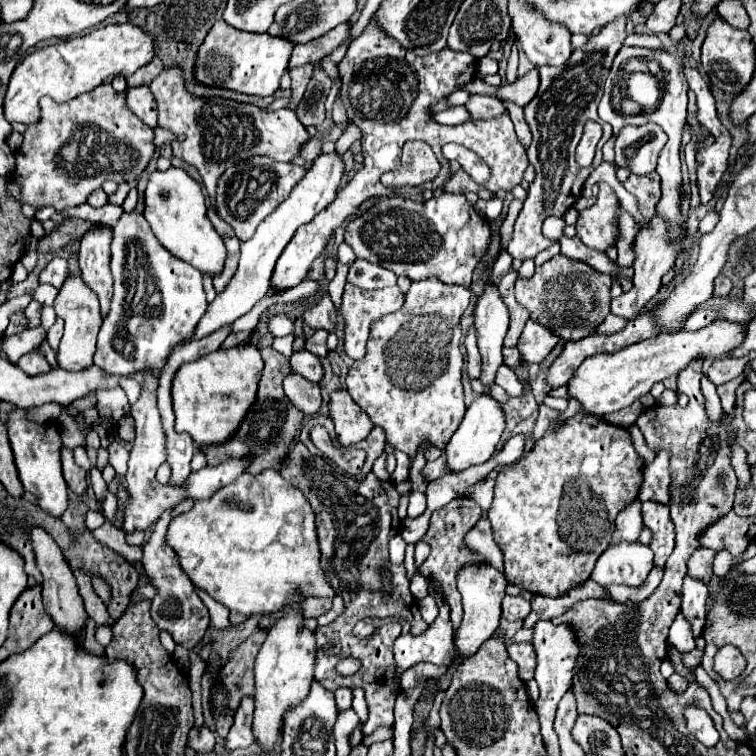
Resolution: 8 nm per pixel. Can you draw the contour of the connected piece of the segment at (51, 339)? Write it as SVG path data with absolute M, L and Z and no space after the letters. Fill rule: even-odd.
M56 319L56 323L48 329L48 335L46 335L46 339L48 339L48 343L52 345L52 349L54 349L54 351L58 349L60 337L62 337L62 319Z

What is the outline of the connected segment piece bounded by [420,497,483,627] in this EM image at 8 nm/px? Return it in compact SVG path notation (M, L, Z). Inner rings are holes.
M456 497L454 501L450 501L448 505L444 505L442 509L432 513L432 521L430 521L428 533L424 535L424 541L430 543L432 553L422 563L420 571L422 571L422 575L426 579L430 579L432 583L436 583L438 587L444 589L446 599L450 603L450 611L452 611L450 617L452 617L454 627L458 627L458 623L462 621L462 601L460 601L460 593L456 589L456 575L458 575L458 571L464 565L478 563L483 560L476 553L472 553L468 547L464 547L464 537L476 525L478 519L480 519L480 505L474 503L470 497Z

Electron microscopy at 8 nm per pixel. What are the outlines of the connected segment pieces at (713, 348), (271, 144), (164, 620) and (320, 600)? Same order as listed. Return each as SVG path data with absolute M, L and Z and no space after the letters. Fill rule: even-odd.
M714 321L698 331L680 331L674 335L658 335L654 339L634 343L614 355L594 355L594 359L586 359L572 379L568 381L568 399L576 399L586 415L606 415L620 411L632 405L640 395L648 393L654 383L678 375L690 359L702 357L722 357L728 355L744 341L744 329L738 323L730 321Z
M176 67L170 71L164 69L150 85L150 91L158 103L160 127L170 129L176 135L178 133L186 135L186 141L182 143L172 141L172 151L178 159L198 169L204 187L212 197L212 203L218 175L222 175L226 167L250 155L268 155L276 161L292 161L294 157L298 157L300 147L310 139L306 127L298 121L296 113L286 107L274 113L266 113L266 109L254 105L242 105L228 99L192 97L184 87L182 71L178 71Z
M186 497L176 507L166 509L158 519L152 537L148 539L148 543L142 549L142 567L144 567L150 583L156 587L156 595L150 605L150 615L160 631L170 633L174 643L178 643L186 649L194 649L196 645L202 643L204 633L208 629L208 609L202 603L202 599L198 597L198 593L194 591L194 585L190 583L190 579L186 579L186 575L182 575L182 571L178 567L178 559L174 559L174 553L170 551L170 547L166 547L164 537L166 537L166 527L170 525L170 519L174 519L174 515L180 515L182 511L188 511L190 507L192 507L192 499Z
M308 597L304 601L304 617L320 617L324 613L328 613L332 607L332 599L324 599L324 597Z

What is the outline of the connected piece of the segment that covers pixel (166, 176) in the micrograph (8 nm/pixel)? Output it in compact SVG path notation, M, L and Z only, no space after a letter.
M170 167L168 171L154 171L148 179L146 187L146 209L144 217L150 223L156 239L166 247L174 257L190 263L204 275L220 275L226 259L226 247L222 237L212 227L206 217L206 205L200 185L178 167Z

